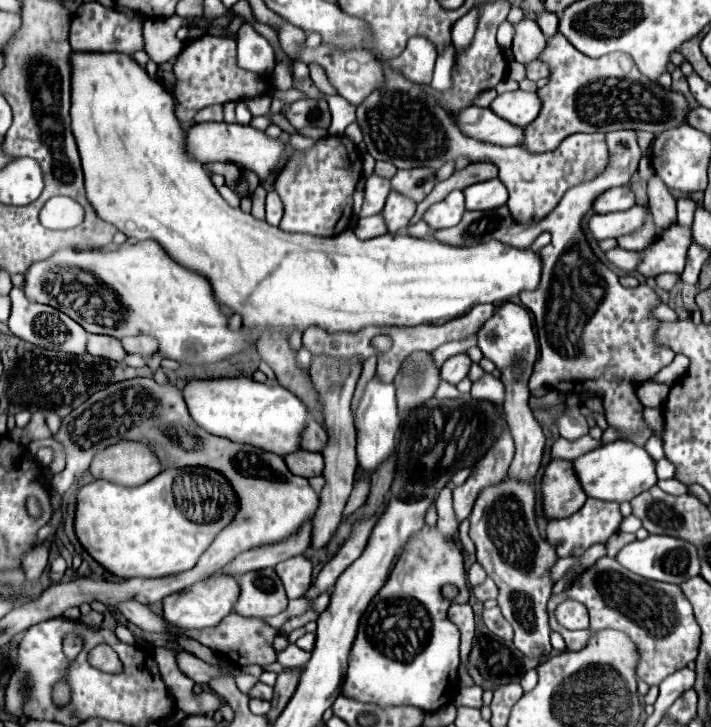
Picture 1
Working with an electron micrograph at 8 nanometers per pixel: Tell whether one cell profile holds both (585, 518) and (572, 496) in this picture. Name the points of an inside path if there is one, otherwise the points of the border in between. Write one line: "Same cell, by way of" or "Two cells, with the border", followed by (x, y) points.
Two cells, with the border (550, 521), (572, 516), (575, 512), (578, 512), (583, 507), (583, 504), (585, 504), (588, 498)

